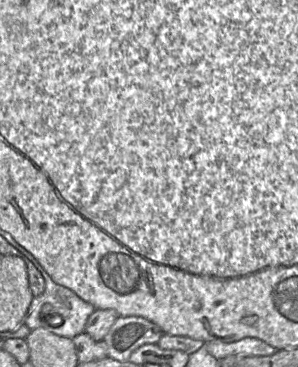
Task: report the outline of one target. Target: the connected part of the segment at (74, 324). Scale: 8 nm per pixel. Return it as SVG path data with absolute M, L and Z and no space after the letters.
M17 248L17 250L18 250L21 254L23 254L30 262L32 262L32 263L34 264L34 266L39 270L39 272L41 273L41 275L43 276L44 281L45 281L45 290L44 290L43 294L40 295L40 296L38 296L38 297L34 297L34 298L32 299L31 305L30 305L29 310L28 310L28 313L27 313L27 315L26 315L26 317L25 317L25 320L24 320L24 325L26 325L31 331L34 330L34 329L45 329L45 330L47 330L47 331L49 331L49 332L51 332L51 333L53 333L53 334L55 334L55 335L62 336L62 337L66 337L66 338L70 338L70 339L75 338L75 337L78 336L79 334L85 333L85 325L86 325L86 322L87 322L89 316L90 316L96 309L95 309L91 304L89 304L89 303L87 303L86 301L82 300L82 299L81 299L78 295L76 295L72 290L70 290L70 289L68 289L68 288L66 288L66 287L64 287L64 286L62 286L62 285L56 284L56 283L51 279L50 275L45 271L45 269L42 267L42 265L41 265L40 263L34 263L30 258L28 258L28 257L27 257L24 253L22 253L18 248Z

